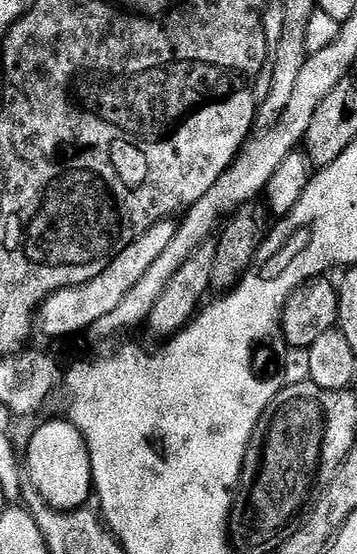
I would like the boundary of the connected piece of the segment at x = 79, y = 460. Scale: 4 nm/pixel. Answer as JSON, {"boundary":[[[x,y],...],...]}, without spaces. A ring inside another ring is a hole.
{"boundary":[[[67,418],[52,419],[49,423],[44,423],[32,435],[32,440],[28,443],[28,461],[26,457],[26,471],[34,482],[35,490],[39,491],[42,498],[53,507],[58,507],[62,511],[75,511],[83,508],[84,503],[94,495],[94,480],[92,478],[92,458],[88,452],[88,446],[81,433]]]}

